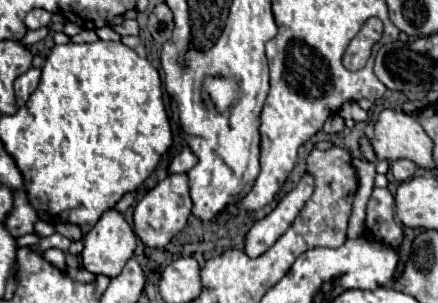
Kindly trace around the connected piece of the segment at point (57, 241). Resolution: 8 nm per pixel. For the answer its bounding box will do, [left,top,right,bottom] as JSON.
[39,232,71,250]

